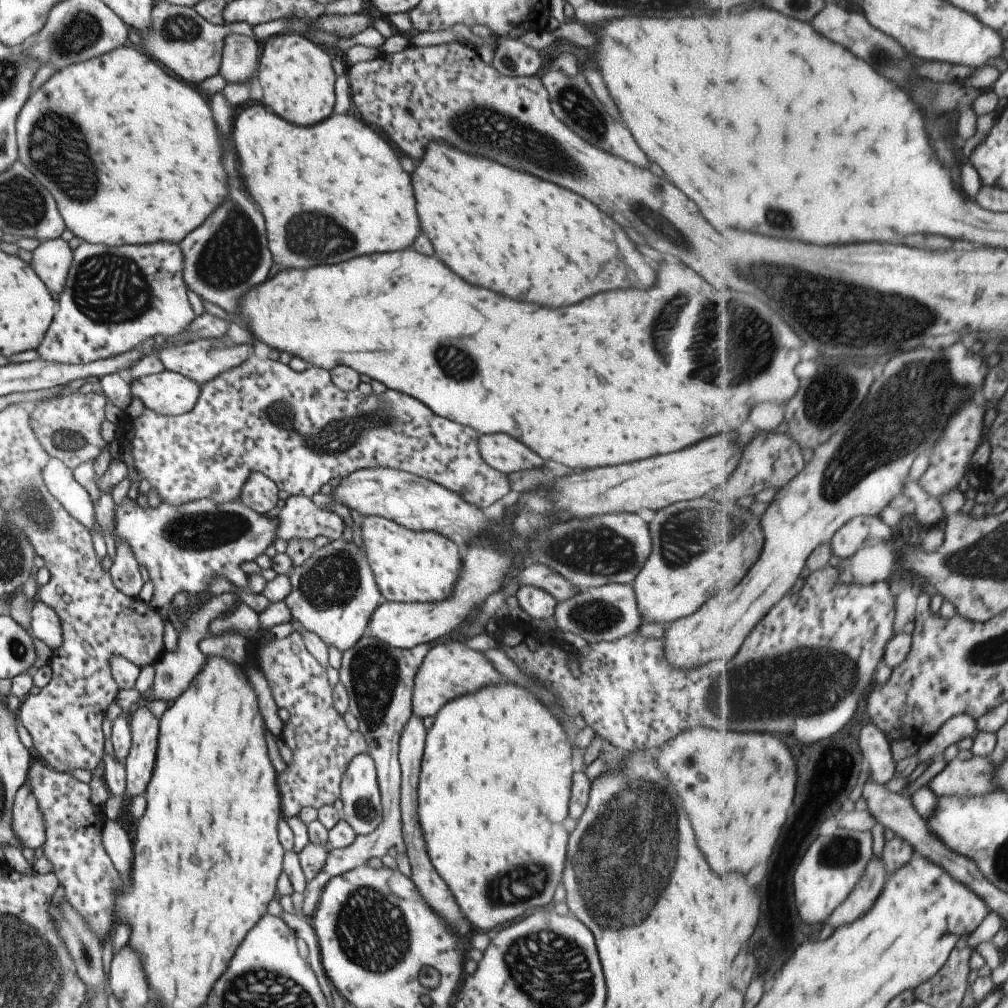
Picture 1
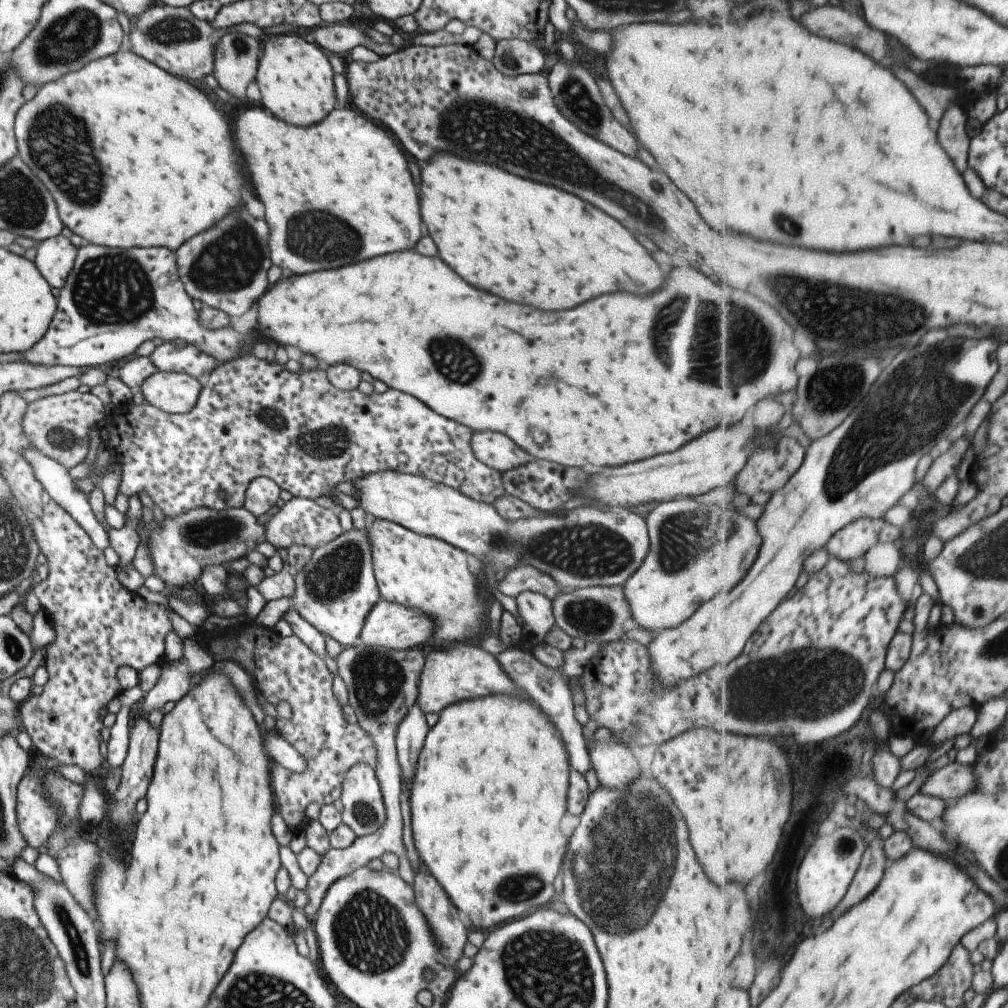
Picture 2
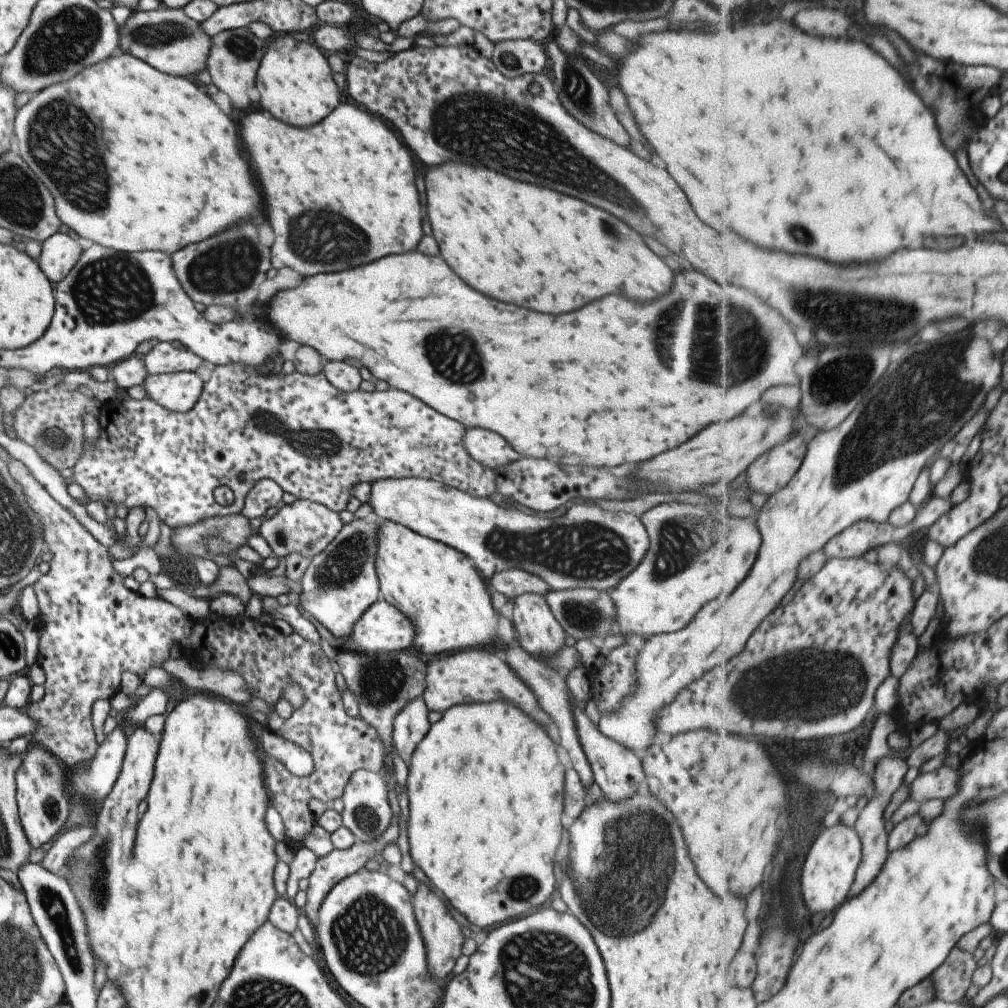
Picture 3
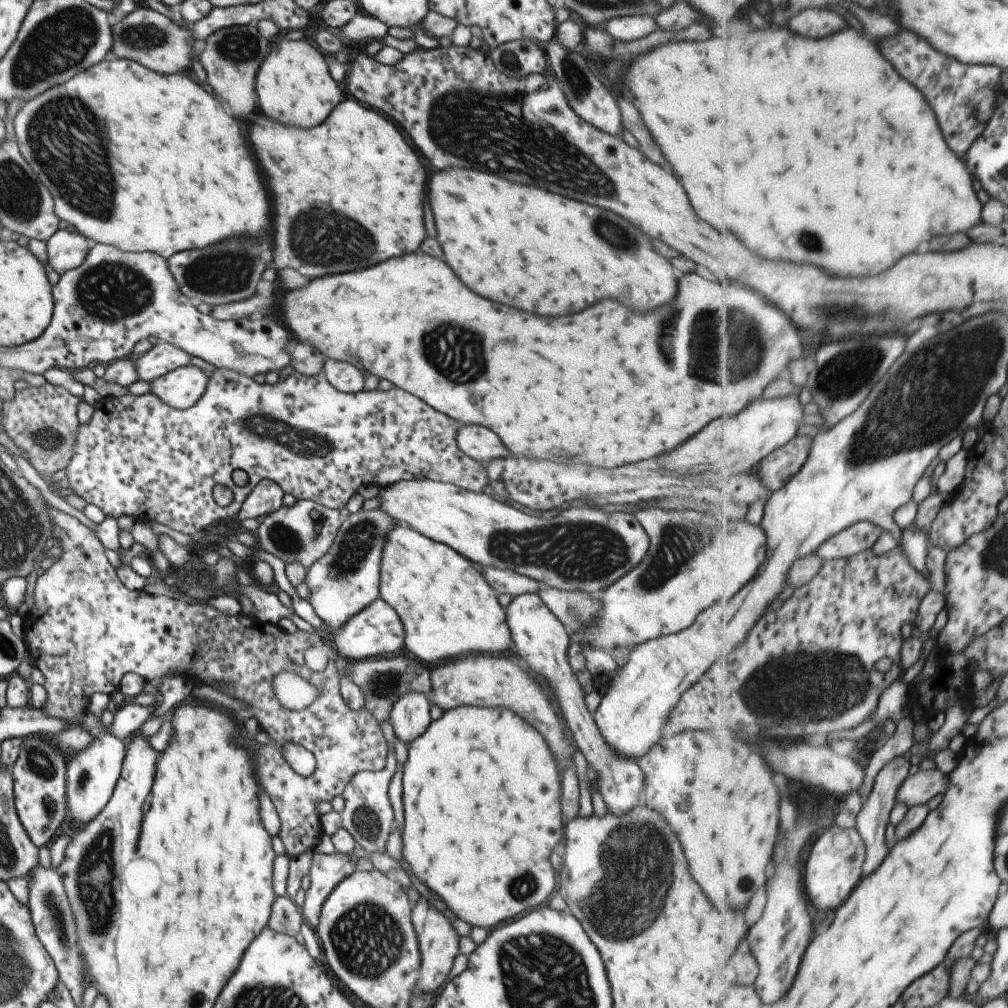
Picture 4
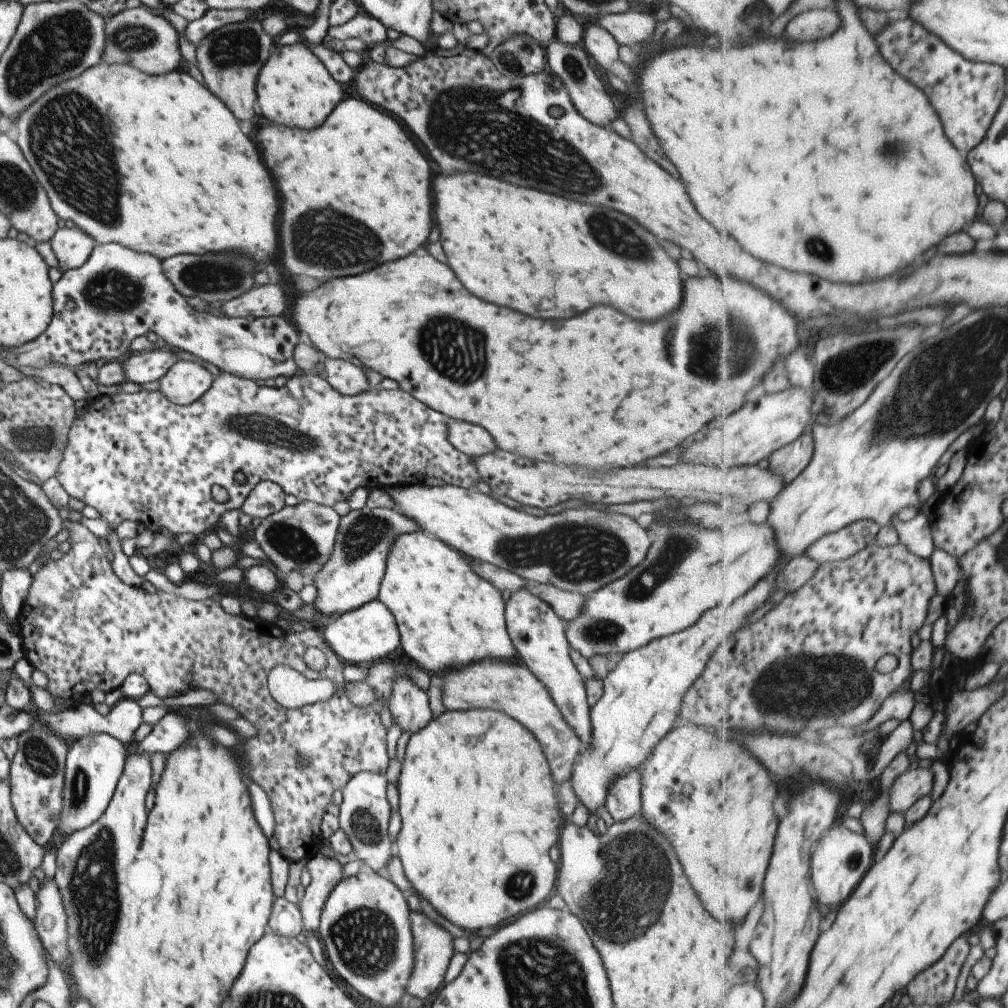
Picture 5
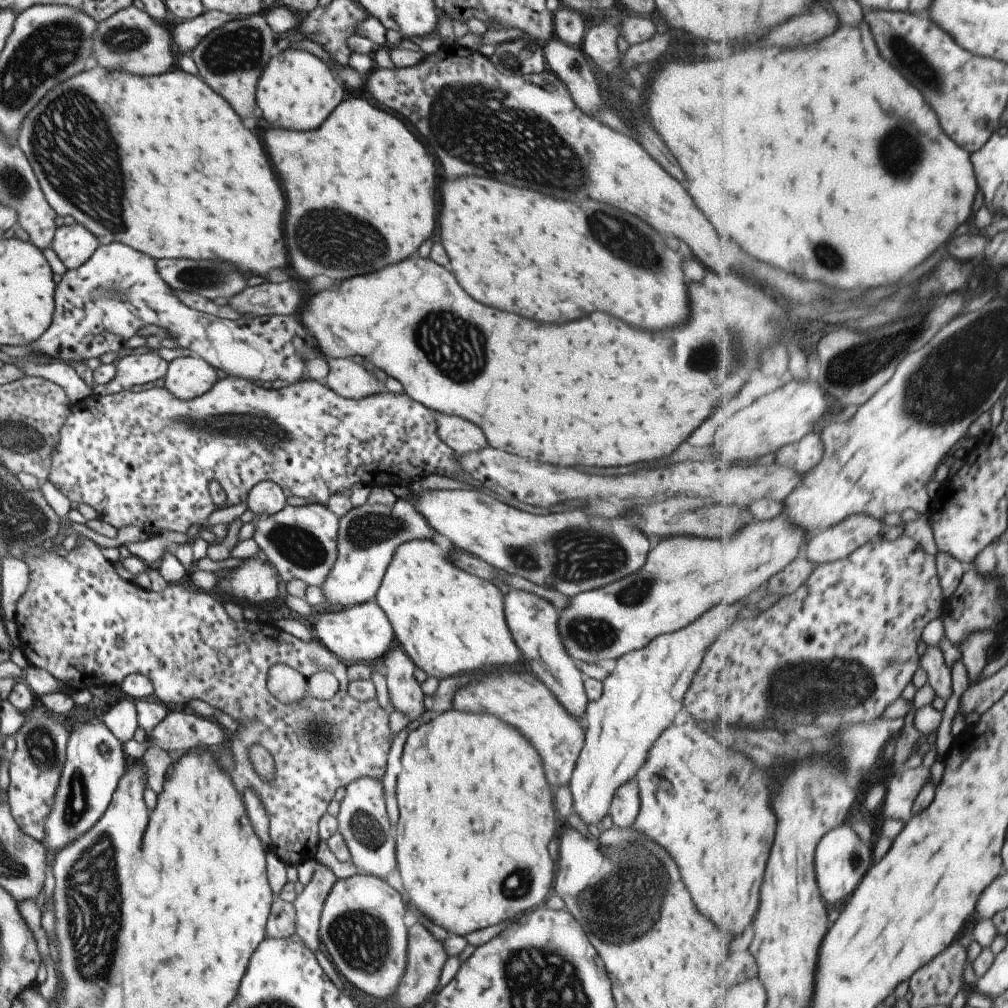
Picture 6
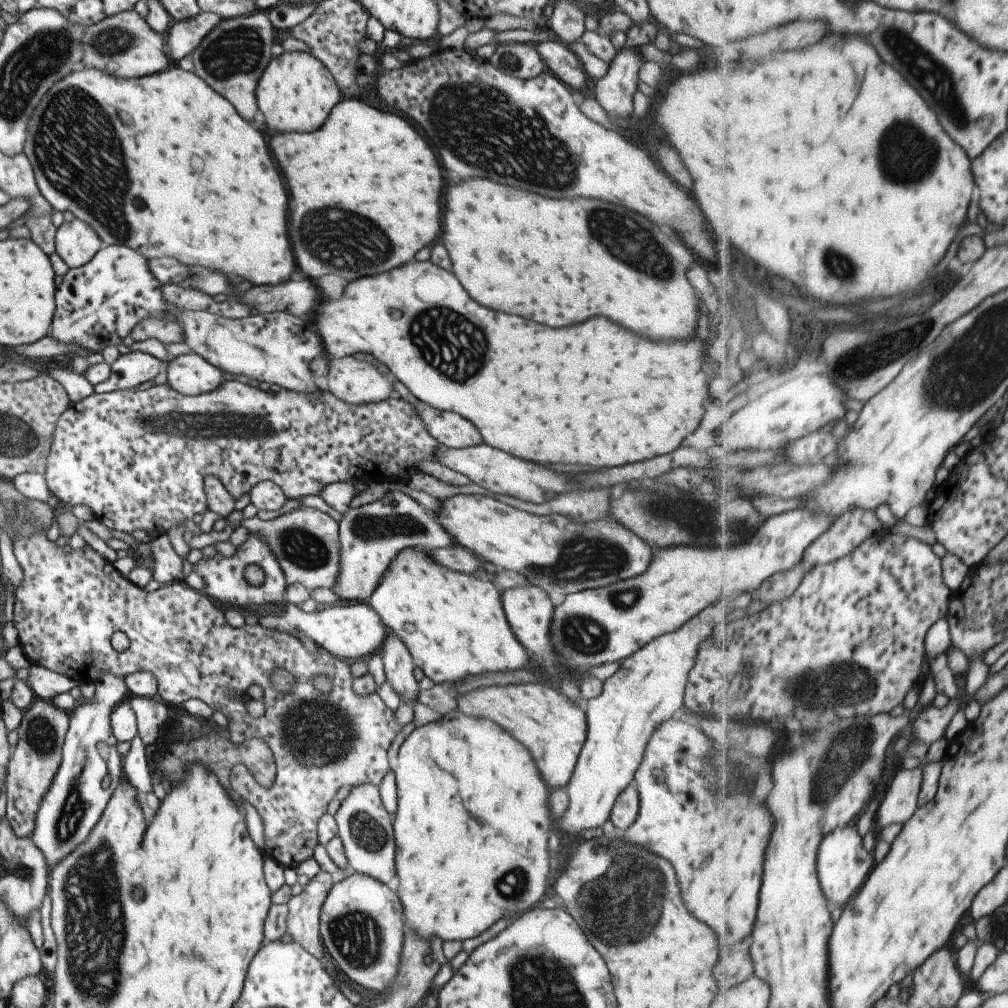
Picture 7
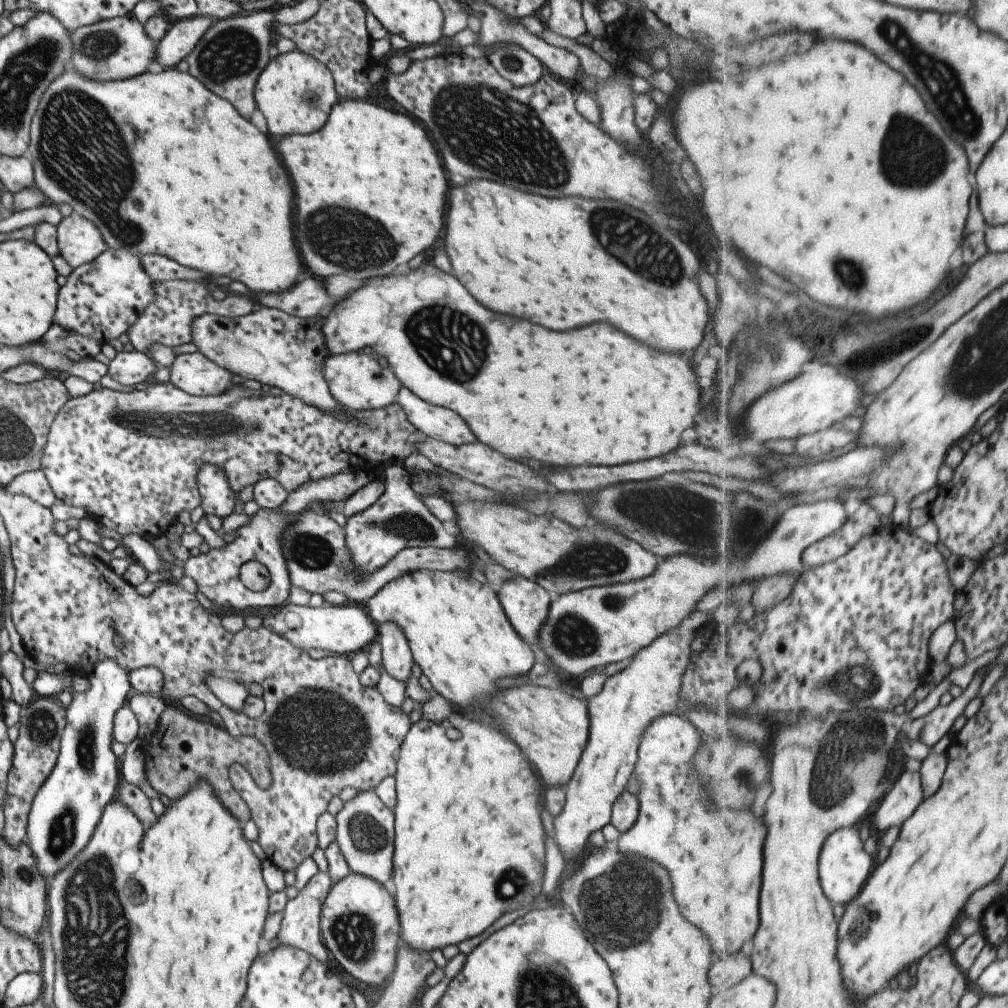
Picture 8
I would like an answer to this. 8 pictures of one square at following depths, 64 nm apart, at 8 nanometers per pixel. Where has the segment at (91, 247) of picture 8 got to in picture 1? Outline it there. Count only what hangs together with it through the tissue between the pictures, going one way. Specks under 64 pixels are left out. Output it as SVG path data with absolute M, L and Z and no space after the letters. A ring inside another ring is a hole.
M60 237L48 239L42 241L31 253L30 266L38 278L44 281L48 290L62 294L74 256L68 242Z

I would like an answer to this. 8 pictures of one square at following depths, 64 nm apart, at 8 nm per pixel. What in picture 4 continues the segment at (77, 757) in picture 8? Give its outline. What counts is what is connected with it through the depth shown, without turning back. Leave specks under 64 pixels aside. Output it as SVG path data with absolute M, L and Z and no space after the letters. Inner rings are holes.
M109 733L94 740L83 750L68 757L67 762L67 812L78 827L88 825L108 805L115 785L120 779L127 743Z

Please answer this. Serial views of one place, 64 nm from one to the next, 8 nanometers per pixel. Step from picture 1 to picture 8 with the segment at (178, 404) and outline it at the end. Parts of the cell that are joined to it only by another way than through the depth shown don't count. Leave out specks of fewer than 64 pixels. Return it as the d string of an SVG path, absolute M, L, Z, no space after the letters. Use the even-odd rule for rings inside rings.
M197 351L176 356L170 366L169 381L192 396L218 396L233 385L232 375Z

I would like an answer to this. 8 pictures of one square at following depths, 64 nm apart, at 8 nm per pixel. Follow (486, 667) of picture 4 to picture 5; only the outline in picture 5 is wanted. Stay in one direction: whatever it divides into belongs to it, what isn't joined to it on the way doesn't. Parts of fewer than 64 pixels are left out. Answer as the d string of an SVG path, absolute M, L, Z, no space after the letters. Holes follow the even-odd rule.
M484 658L480 662L460 666L460 669L452 668L436 677L436 680L446 711L476 708L504 712L506 716L514 718L524 728L528 728L534 734L534 738L542 744L542 752L552 770L554 784L559 786L566 780L571 780L573 767L583 751L582 742L570 728L570 724L564 720L548 689L526 665Z

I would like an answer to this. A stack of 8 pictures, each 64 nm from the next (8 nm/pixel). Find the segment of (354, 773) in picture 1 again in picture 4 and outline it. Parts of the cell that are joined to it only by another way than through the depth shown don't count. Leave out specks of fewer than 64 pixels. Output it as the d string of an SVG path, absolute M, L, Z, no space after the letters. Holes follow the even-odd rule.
M389 751L386 766L383 770L359 771L352 776L350 782L342 792L344 798L344 810L339 814L341 827L344 828L354 840L356 846L360 846L370 854L383 854L390 832L393 830L395 819L388 796L389 782L396 772L396 753Z

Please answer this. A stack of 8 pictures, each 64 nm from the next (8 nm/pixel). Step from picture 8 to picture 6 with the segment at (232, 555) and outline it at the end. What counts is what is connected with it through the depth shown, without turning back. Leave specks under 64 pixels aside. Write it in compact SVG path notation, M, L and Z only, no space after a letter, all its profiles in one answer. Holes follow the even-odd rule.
M260 552L252 558L245 558L242 566L231 571L220 571L218 588L240 597L237 602L260 604L278 598L280 575L269 560Z

